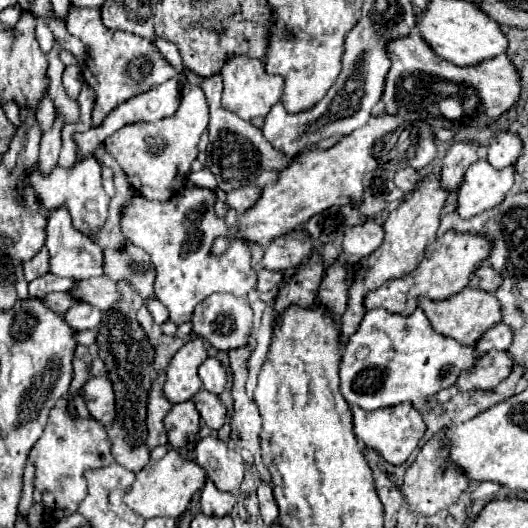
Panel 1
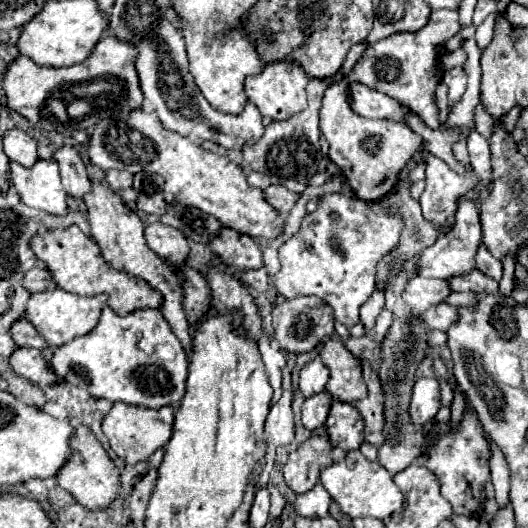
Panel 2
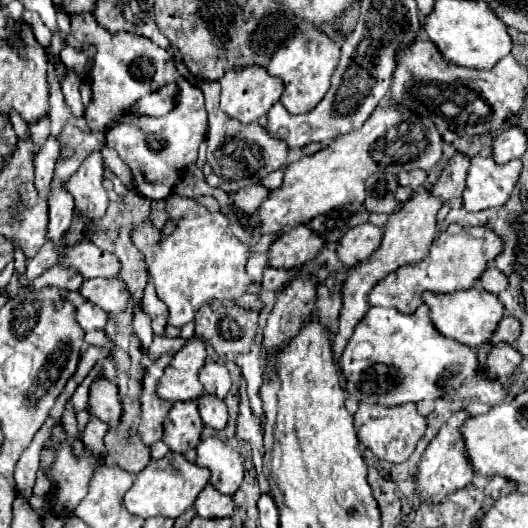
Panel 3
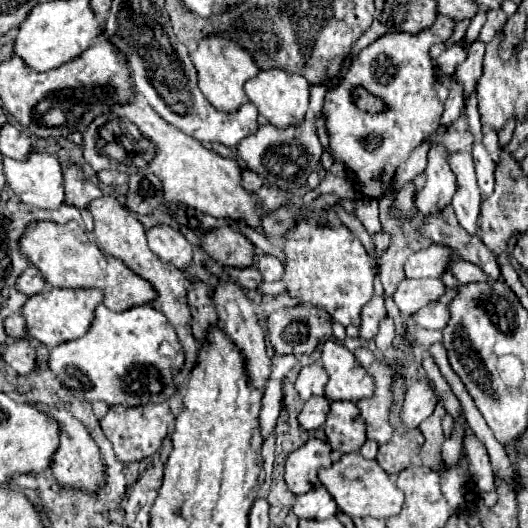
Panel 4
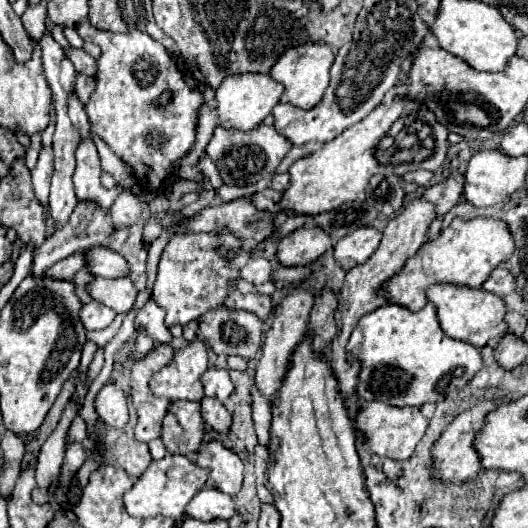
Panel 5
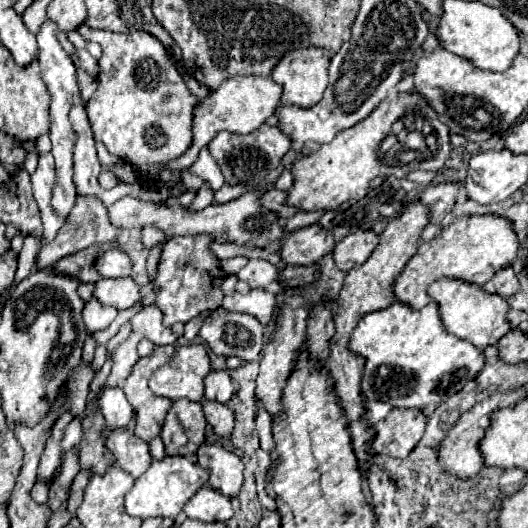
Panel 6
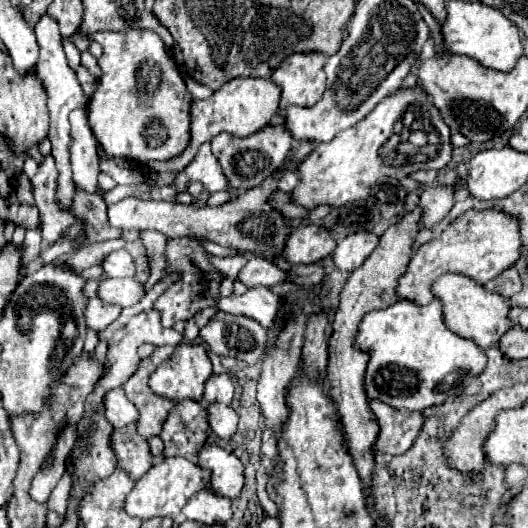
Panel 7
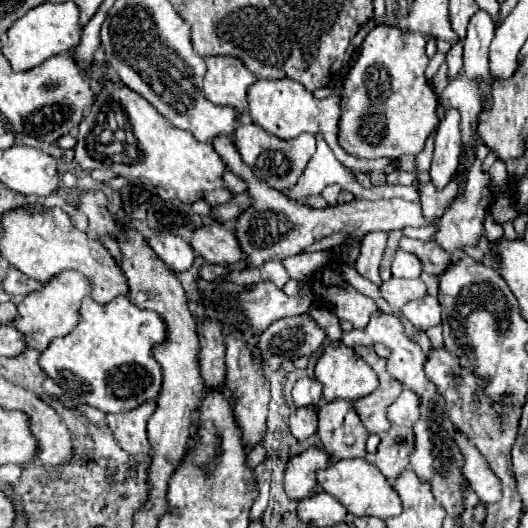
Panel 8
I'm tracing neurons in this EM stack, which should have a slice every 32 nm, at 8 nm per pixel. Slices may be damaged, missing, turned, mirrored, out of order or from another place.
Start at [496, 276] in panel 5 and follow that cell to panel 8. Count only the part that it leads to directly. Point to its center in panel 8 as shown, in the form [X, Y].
[15, 284]

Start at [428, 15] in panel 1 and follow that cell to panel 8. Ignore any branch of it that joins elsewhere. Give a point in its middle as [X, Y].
[49, 30]

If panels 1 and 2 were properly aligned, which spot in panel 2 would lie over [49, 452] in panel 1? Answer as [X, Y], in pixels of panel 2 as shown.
[478, 452]

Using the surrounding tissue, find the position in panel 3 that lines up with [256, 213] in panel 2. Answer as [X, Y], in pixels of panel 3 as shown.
[271, 213]

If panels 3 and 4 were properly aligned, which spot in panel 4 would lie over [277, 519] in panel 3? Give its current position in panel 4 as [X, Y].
[250, 519]

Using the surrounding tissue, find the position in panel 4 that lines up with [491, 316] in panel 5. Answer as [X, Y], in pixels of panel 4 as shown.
[36, 316]

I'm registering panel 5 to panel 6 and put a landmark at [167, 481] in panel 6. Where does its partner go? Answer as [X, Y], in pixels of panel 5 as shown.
[167, 481]

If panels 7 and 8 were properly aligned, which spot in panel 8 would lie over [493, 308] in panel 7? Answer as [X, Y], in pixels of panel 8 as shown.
[34, 308]

